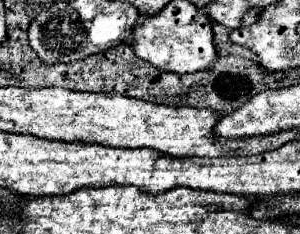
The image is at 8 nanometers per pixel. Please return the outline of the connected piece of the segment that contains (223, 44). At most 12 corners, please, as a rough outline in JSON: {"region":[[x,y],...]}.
{"region":[[215,22],[215,46],[231,54],[245,56],[261,66],[257,56],[229,40],[229,28]]}

